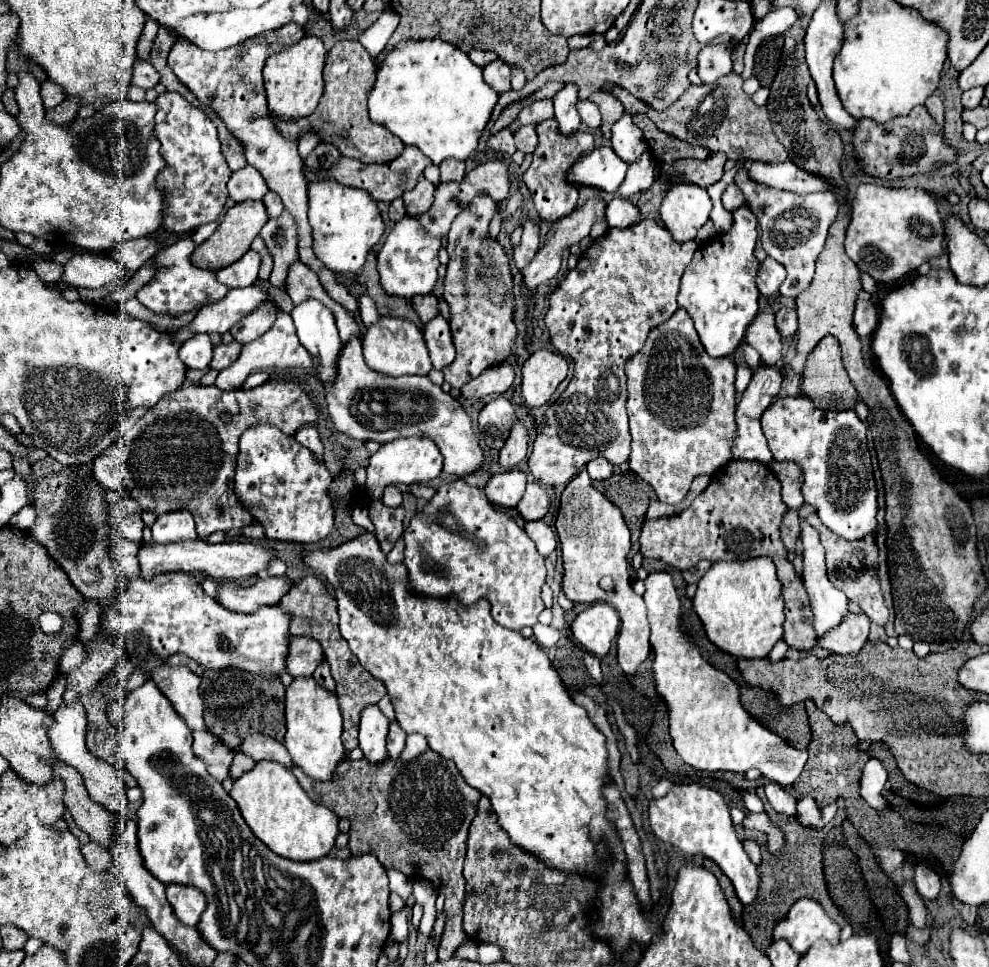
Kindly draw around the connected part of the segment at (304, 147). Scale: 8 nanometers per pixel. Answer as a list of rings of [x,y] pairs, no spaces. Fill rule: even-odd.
[[[306,134],[302,136],[302,142],[298,142],[298,154],[302,160],[306,160],[306,156],[314,150],[314,146],[318,144],[318,136],[316,134]]]

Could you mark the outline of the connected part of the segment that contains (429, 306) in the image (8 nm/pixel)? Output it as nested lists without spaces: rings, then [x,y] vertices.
[[[426,294],[426,296],[414,296],[414,298],[410,300],[410,304],[412,304],[412,308],[414,308],[416,314],[418,314],[418,318],[420,318],[424,324],[426,324],[426,320],[430,320],[430,316],[438,314],[436,296],[432,296],[432,294]]]

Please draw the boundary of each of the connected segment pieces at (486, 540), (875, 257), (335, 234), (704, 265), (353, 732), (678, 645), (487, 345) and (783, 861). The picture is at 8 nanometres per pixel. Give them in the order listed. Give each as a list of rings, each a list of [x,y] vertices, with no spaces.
[[[454,480],[438,488],[436,496],[424,506],[424,510],[410,520],[410,526],[404,530],[404,540],[404,564],[408,568],[410,588],[416,594],[434,598],[454,594],[462,604],[472,604],[478,598],[488,598],[492,606],[492,618],[508,630],[522,630],[538,622],[538,614],[544,610],[544,602],[540,598],[540,588],[546,582],[544,558],[538,554],[524,528],[520,528],[506,512],[490,506],[480,488],[462,480]]]
[[[860,184],[850,202],[850,224],[844,248],[854,264],[876,282],[892,282],[916,270],[922,262],[942,254],[942,218],[936,202],[920,188],[888,188],[880,184]]]
[[[334,178],[308,184],[308,222],[314,232],[316,256],[334,272],[358,274],[364,266],[368,250],[378,244],[384,232],[376,200],[368,192],[344,186]]]
[[[742,206],[732,214],[732,218],[732,228],[728,232],[716,234],[698,246],[690,266],[682,276],[678,294],[678,304],[694,320],[700,342],[714,358],[730,356],[742,342],[748,324],[758,312],[760,298],[756,286],[760,262],[754,258],[754,244],[758,238],[756,216],[750,212],[750,208]]]
[[[306,576],[298,586],[294,586],[286,596],[282,596],[282,606],[290,612],[294,612],[294,622],[290,624],[290,634],[292,636],[308,636],[314,638],[322,644],[324,648],[324,658],[330,664],[332,678],[336,680],[336,696],[338,704],[342,710],[342,720],[344,720],[344,732],[342,732],[342,742],[344,748],[350,752],[358,746],[358,722],[360,722],[360,712],[368,704],[378,704],[386,696],[386,688],[382,682],[374,680],[358,662],[358,658],[350,652],[346,640],[342,640],[340,630],[338,630],[338,610],[336,610],[336,600],[328,592],[328,588],[322,584],[318,576]]]
[[[656,572],[650,574],[644,584],[646,614],[652,630],[650,646],[654,652],[652,678],[658,696],[668,708],[670,736],[678,756],[696,770],[748,772],[750,768],[758,768],[762,776],[776,780],[780,786],[792,784],[800,776],[808,752],[792,748],[752,718],[740,702],[740,684],[704,660],[692,636],[682,628],[680,598],[672,576]]]
[[[474,198],[454,220],[448,232],[448,270],[444,276],[444,300],[450,306],[450,332],[456,358],[444,368],[444,378],[452,388],[462,388],[486,368],[502,364],[514,352],[518,326],[514,322],[514,278],[504,246],[490,238],[488,224],[496,214],[496,204],[486,198]]]
[[[758,788],[756,794],[764,800],[764,812],[770,816],[772,824],[782,828],[786,834],[786,844],[780,856],[770,856],[764,848],[764,832],[756,830],[746,830],[746,828],[736,828],[740,840],[756,840],[762,846],[762,862],[758,864],[758,874],[760,874],[760,890],[750,908],[746,908],[746,914],[742,916],[742,924],[746,924],[746,932],[752,936],[754,946],[758,950],[768,950],[772,942],[772,930],[778,924],[778,920],[792,908],[792,904],[800,898],[812,898],[822,904],[822,908],[836,920],[836,922],[846,922],[842,912],[836,908],[832,898],[828,896],[826,880],[822,874],[822,840],[826,830],[812,830],[810,826],[802,826],[798,818],[790,818],[784,814],[778,814],[766,800],[764,788]]]

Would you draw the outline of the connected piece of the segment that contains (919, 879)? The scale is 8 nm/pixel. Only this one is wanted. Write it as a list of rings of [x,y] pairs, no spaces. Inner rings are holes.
[[[920,864],[914,872],[914,886],[924,900],[936,900],[940,894],[940,876],[926,864]]]

